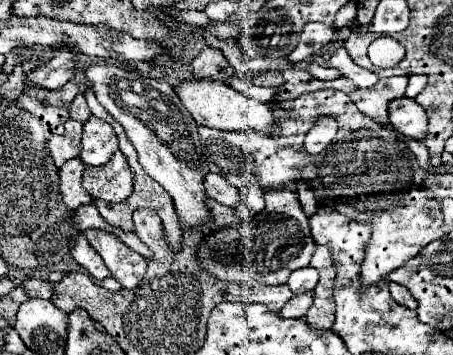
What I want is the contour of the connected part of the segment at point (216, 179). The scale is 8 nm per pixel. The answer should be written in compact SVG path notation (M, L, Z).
M207 173L203 185L205 185L207 197L211 197L211 199L227 205L227 207L235 207L235 205L237 205L237 201L239 201L239 191L237 191L233 185L229 185L221 175L217 175L217 173Z

